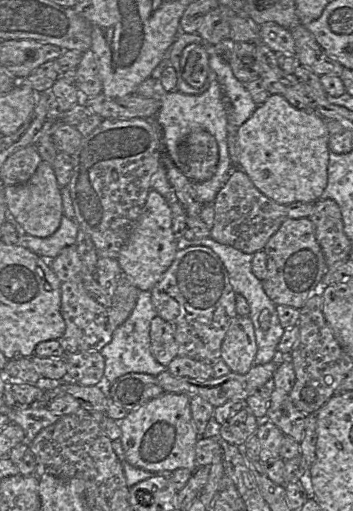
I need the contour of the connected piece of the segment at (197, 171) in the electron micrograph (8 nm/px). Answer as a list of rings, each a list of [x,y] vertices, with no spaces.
[[[195,130],[185,137],[188,170],[184,175],[193,182],[212,177],[219,160],[216,139],[207,131]]]

